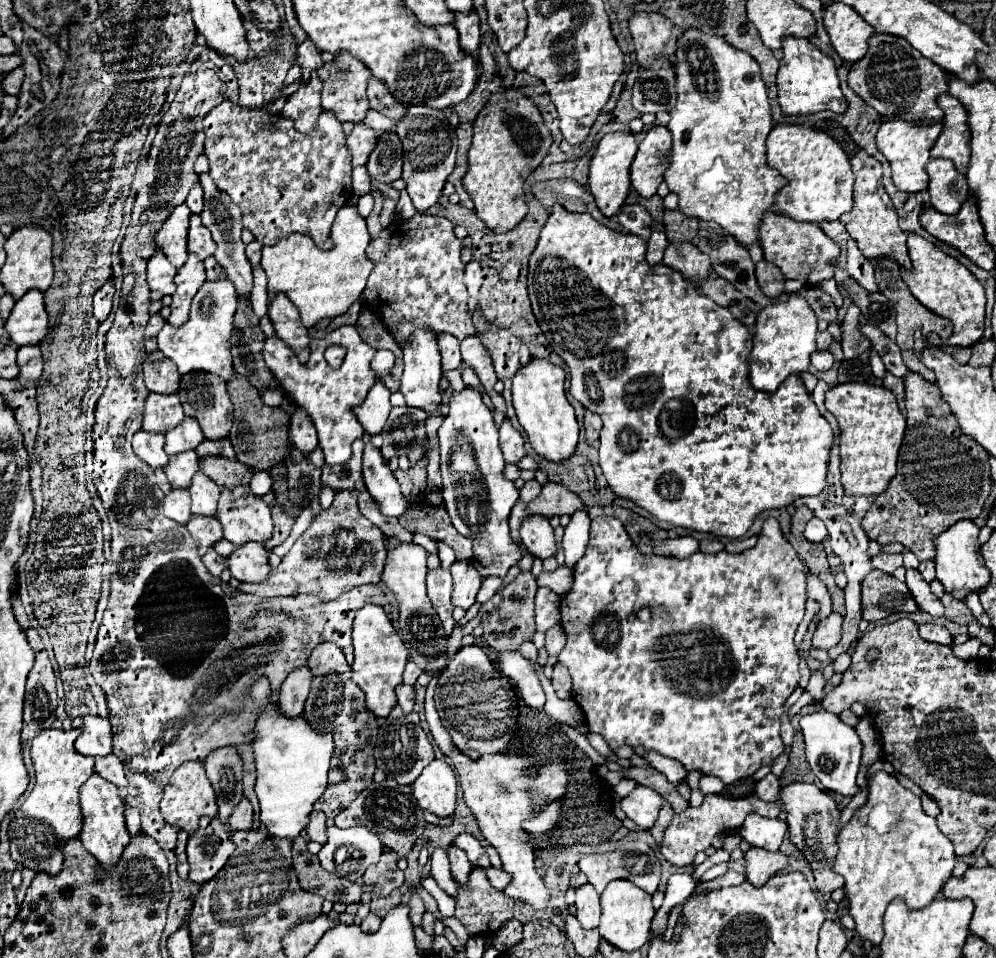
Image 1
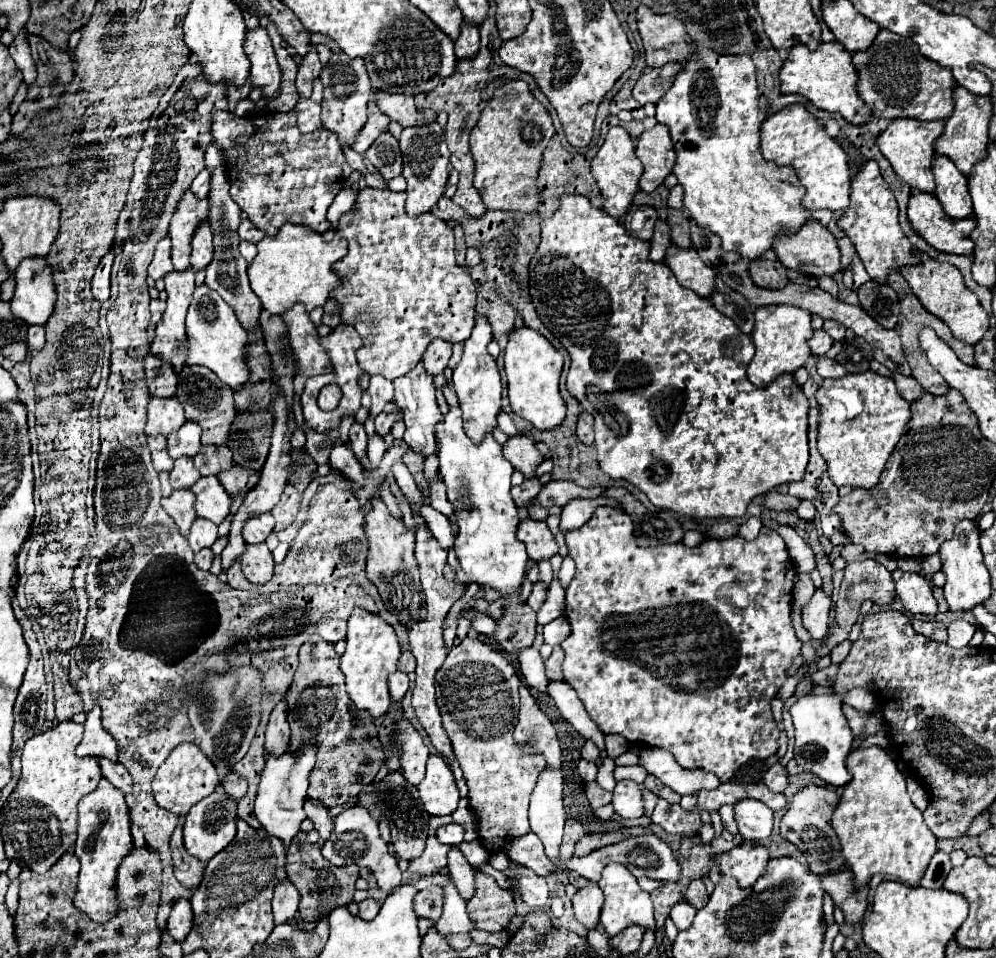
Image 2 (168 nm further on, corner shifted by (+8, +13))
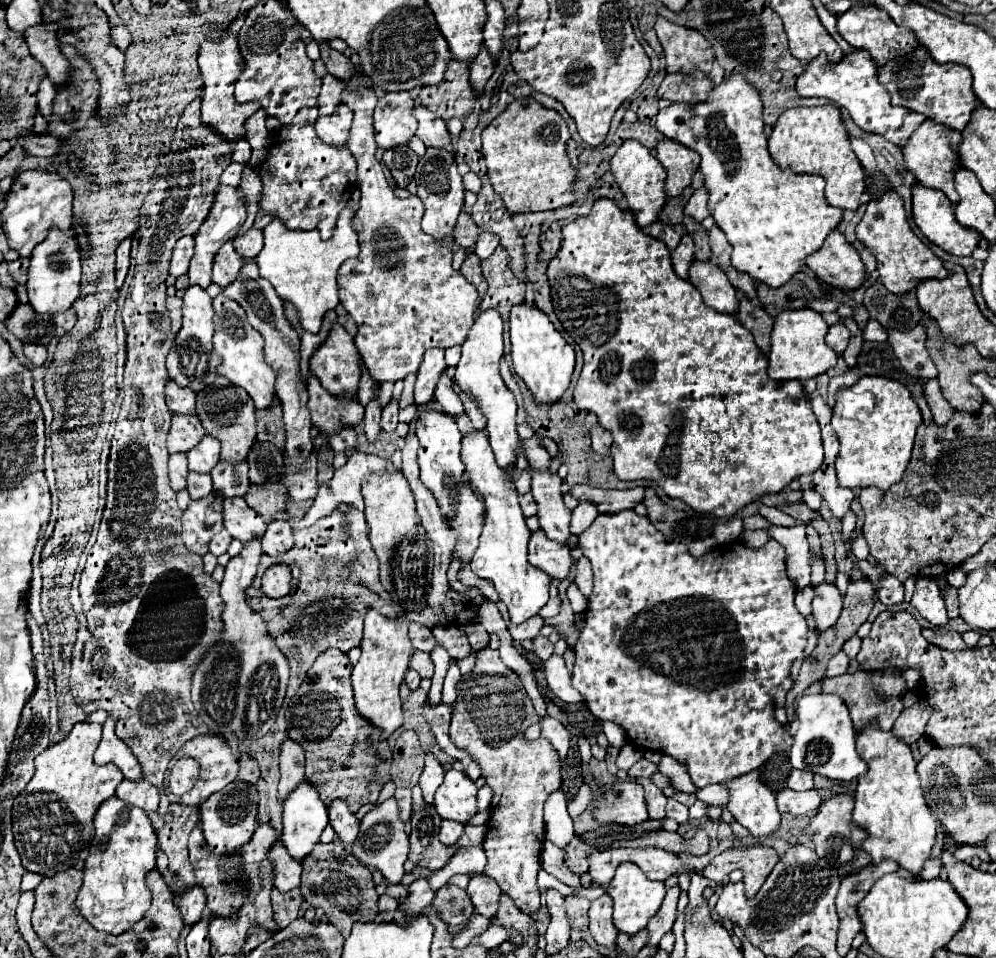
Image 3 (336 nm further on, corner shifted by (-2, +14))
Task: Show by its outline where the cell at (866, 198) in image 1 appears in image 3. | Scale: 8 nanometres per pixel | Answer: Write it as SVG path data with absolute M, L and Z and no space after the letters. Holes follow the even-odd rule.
M889 190L881 198L867 204L865 216L857 224L857 240L861 240L877 258L879 282L893 294L903 294L913 290L919 284L919 280L947 276L941 260L913 234L905 216L903 198L895 190Z

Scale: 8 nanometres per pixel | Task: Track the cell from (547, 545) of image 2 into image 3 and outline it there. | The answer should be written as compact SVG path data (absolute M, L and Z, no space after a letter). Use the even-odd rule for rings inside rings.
M535 530L531 532L531 540L529 540L529 562L545 570L551 578L563 580L569 576L573 558L567 546L547 538L543 530Z

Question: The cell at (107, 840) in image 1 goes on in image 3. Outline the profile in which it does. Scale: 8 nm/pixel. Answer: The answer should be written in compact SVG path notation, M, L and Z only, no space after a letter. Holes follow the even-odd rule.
M117 796L107 798L105 802L99 804L95 818L93 818L93 828L95 828L95 836L89 846L89 858L85 860L85 878L83 878L83 886L77 894L75 904L91 926L117 936L117 934L129 930L139 918L143 918L143 914L147 912L147 908L151 904L151 892L145 886L145 874L147 874L147 870L155 868L157 836L155 836L155 830L149 822L147 814L141 808L129 806L127 802L119 800Z

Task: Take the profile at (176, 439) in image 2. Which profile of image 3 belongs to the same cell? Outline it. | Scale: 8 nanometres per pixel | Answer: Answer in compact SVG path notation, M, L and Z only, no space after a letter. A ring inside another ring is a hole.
M205 434L201 438L199 446L195 446L187 452L189 470L191 472L209 472L219 460L219 450L221 450L219 440L213 438L211 434Z

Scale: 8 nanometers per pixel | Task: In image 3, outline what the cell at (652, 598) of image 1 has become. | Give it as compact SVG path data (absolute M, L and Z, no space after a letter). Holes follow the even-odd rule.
M621 510L617 514L599 514L593 520L593 524L579 534L579 548L593 566L593 592L589 596L589 606L583 614L585 624L573 648L577 654L575 670L573 670L573 686L587 700L587 706L595 718L611 720L619 724L625 730L629 742L639 746L641 750L669 754L685 762L689 776L697 788L735 780L759 768L773 754L787 752L791 748L791 742L793 742L791 734L787 732L785 724L779 724L775 720L773 696L777 692L777 686L785 678L789 678L791 664L803 654L809 630L807 630L805 618L797 612L793 604L793 596L797 588L785 572L785 548L777 540L769 538L767 544L761 548L749 548L743 542L733 542L727 546L713 548L711 552L695 558L685 548L685 544L665 542L665 538L659 536L659 530L655 530L655 526L649 522L647 516L639 516L635 510Z

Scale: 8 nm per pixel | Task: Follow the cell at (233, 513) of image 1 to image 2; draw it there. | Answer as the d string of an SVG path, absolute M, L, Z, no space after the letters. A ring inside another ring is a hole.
M271 513L257 515L245 523L243 537L247 543L263 543L267 535L273 531L273 527L275 527L275 519Z

